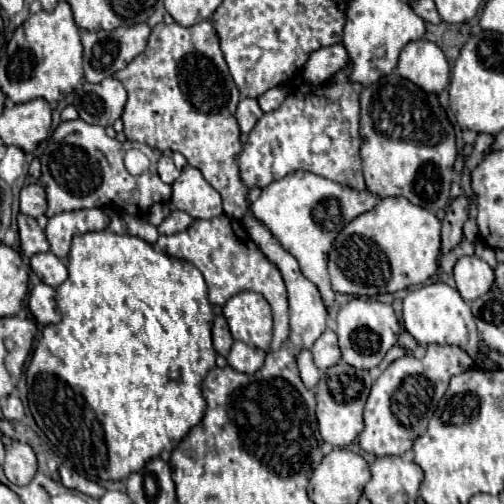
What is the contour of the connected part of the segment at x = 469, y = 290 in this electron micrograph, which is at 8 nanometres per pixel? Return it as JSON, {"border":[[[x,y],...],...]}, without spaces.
{"border":[[[461,257],[453,267],[453,279],[457,283],[457,291],[465,301],[475,301],[485,295],[495,279],[493,269],[481,261],[479,257]]]}

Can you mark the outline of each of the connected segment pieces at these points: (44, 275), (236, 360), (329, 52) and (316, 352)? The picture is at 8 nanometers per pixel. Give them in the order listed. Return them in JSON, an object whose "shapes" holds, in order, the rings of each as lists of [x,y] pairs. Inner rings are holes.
{"shapes":[[[[51,251],[33,255],[31,257],[31,269],[35,271],[35,275],[43,283],[47,283],[51,287],[59,287],[67,279],[67,267],[65,267],[65,263],[59,257],[55,257]]],[[[241,341],[233,343],[231,353],[227,357],[227,363],[239,373],[255,373],[263,365],[263,361],[265,361],[265,351]]],[[[341,43],[329,45],[329,47],[321,47],[321,49],[313,51],[309,61],[305,63],[303,79],[307,83],[323,85],[323,83],[327,83],[331,79],[331,75],[337,75],[349,63],[351,63],[349,53],[347,53],[347,49]]],[[[327,329],[311,347],[311,353],[313,353],[313,361],[315,365],[325,371],[327,367],[333,367],[339,359],[341,359],[341,351],[339,351],[339,345],[337,345],[337,335],[335,331]]]]}

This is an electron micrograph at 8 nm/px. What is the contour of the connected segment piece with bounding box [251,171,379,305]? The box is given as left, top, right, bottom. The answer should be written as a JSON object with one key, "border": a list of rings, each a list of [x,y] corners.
{"border":[[[295,171],[267,185],[261,197],[251,203],[251,213],[273,231],[283,249],[299,261],[301,273],[319,287],[325,305],[331,305],[335,299],[327,275],[327,253],[331,249],[331,243],[345,227],[345,223],[373,209],[377,201],[379,197],[371,195],[371,191],[367,189],[355,191],[353,187],[329,181],[315,173]]]}

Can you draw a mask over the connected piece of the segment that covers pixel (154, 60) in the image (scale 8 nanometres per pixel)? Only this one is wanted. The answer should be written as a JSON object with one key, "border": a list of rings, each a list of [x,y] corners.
{"border":[[[199,21],[191,27],[181,27],[179,23],[159,23],[151,29],[147,49],[137,55],[125,69],[117,71],[115,77],[123,83],[129,93],[125,111],[121,115],[125,123],[125,135],[129,141],[139,141],[155,149],[179,151],[187,163],[203,173],[203,177],[221,193],[223,211],[229,217],[241,219],[249,209],[249,187],[241,181],[237,169],[237,157],[243,149],[239,123],[235,119],[235,109],[239,103],[239,89],[229,75],[227,63],[223,59],[219,37],[209,21]]]}

